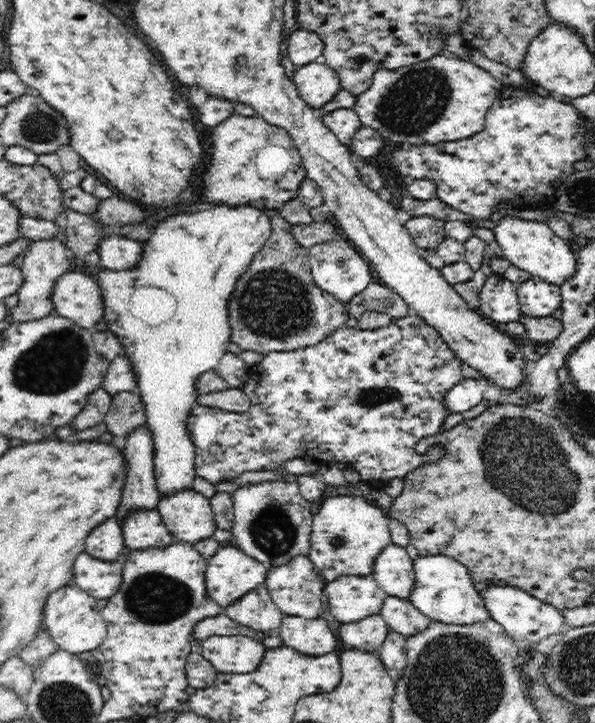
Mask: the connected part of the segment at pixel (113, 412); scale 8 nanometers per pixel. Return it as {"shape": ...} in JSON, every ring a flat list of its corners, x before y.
{"shape":[[130,391,115,394,104,422,113,439,120,441,134,432,136,427,146,425,145,405,141,403,139,393]]}

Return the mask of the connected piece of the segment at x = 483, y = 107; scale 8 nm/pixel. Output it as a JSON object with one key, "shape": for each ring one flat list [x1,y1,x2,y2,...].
{"shape":[[445,53,398,70,380,70,370,83,371,87,357,96,353,106,362,127,375,128,389,143,404,146,474,136,484,128,486,113,503,85,480,66]]}

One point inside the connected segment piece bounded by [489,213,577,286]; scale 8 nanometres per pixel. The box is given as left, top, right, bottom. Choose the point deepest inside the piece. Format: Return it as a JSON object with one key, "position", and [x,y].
{"position":[532,246]}

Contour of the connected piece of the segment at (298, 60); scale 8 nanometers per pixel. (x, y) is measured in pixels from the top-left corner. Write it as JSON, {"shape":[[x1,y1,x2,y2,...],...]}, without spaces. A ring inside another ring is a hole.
{"shape":[[295,28,287,43,288,58,296,68,320,61,324,43,315,32]]}

